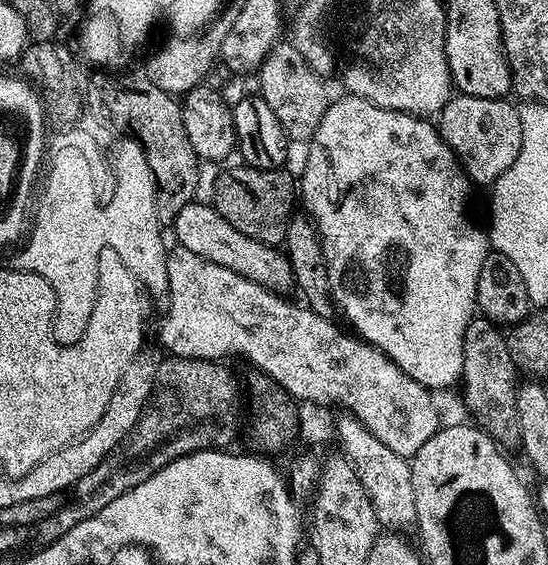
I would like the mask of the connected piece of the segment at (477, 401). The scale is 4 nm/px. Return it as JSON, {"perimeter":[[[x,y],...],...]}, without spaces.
{"perimeter":[[[476,317],[468,325],[464,333],[464,365],[460,391],[466,394],[467,405],[483,419],[481,422],[485,430],[501,437],[509,427],[511,430],[515,426],[514,410],[520,375],[510,356],[506,335],[498,331],[501,331],[499,324],[485,317]]]}

